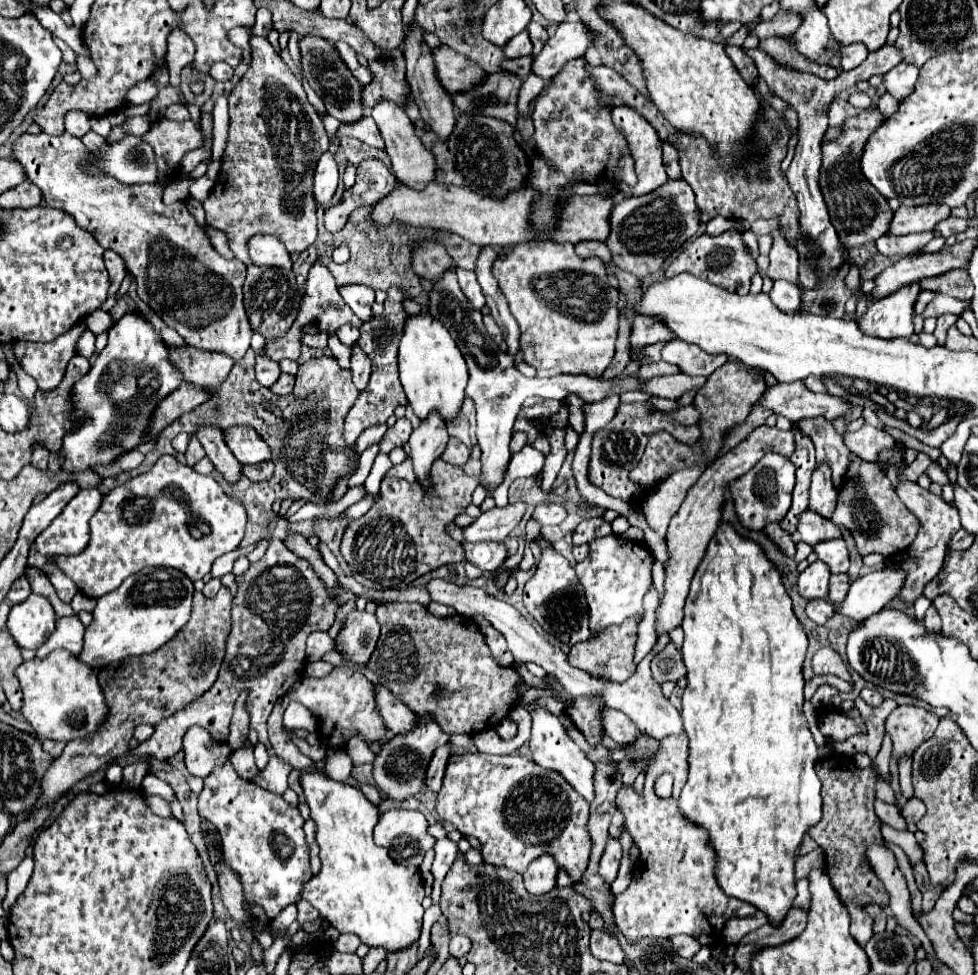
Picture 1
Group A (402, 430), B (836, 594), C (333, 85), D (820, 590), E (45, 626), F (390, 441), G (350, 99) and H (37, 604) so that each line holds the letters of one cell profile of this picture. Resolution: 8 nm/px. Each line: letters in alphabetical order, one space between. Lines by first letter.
A F
B
C G
D
E H

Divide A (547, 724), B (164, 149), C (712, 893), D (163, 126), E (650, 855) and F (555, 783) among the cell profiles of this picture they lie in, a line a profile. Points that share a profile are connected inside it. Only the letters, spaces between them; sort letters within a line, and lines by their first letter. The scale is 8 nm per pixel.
A
B D
C E
F

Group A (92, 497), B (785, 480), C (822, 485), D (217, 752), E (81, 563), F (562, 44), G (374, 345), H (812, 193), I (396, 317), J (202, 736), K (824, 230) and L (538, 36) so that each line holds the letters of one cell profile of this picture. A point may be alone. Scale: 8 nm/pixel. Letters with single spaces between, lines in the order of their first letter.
A
B
C
D J
E
F
G I
H K
L

